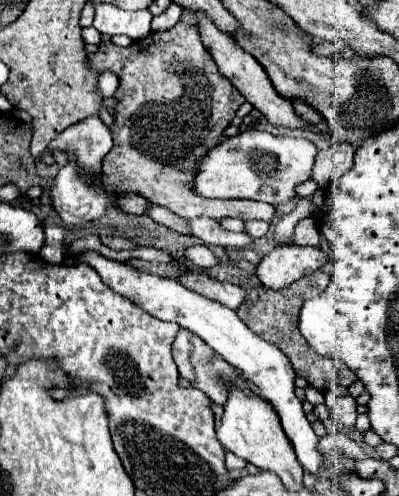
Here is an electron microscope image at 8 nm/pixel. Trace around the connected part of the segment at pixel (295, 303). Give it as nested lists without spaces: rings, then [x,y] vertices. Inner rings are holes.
[[[316,272],[316,274],[308,274],[304,276],[302,280],[290,284],[288,288],[284,290],[272,290],[272,288],[266,288],[266,286],[254,286],[250,288],[248,284],[240,284],[244,290],[246,290],[246,300],[244,304],[238,308],[238,316],[240,320],[254,332],[258,334],[260,338],[276,344],[290,360],[294,372],[302,378],[306,378],[310,382],[310,386],[314,386],[316,390],[320,392],[326,392],[336,380],[336,382],[342,382],[342,384],[352,384],[356,380],[356,376],[348,370],[346,364],[342,362],[334,362],[332,358],[324,358],[324,356],[318,356],[312,352],[310,344],[302,338],[300,330],[298,330],[298,314],[300,314],[300,308],[304,304],[304,300],[308,296],[312,296],[312,288],[316,288],[316,294],[324,292],[324,288],[328,286],[330,282],[330,274],[324,274],[324,272]],[[334,368],[336,368],[336,374],[334,374]]]

